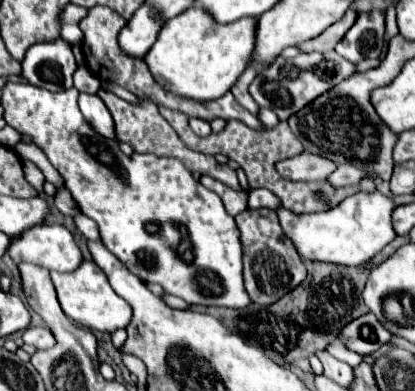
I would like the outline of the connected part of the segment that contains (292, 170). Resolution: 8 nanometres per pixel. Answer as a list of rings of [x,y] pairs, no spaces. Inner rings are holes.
[[[302,152],[292,158],[284,158],[284,160],[276,162],[276,170],[282,178],[304,180],[304,182],[324,180],[334,168],[336,168],[336,164],[330,162],[328,158],[308,154],[308,152]]]

